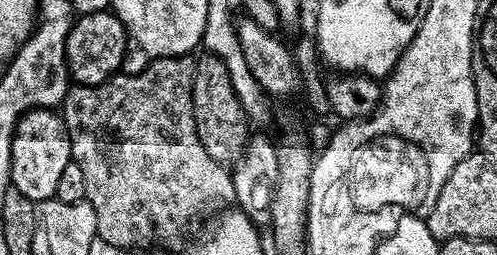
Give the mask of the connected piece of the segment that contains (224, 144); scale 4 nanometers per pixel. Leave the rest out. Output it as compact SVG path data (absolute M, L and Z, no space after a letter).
M203 52L200 55L195 58L193 76L193 120L197 124L197 136L201 136L201 144L205 144L205 152L209 152L213 160L230 167L238 162L247 146L247 114L241 108L241 100L237 100L237 92L233 92L229 68L225 68L223 61L215 54Z

